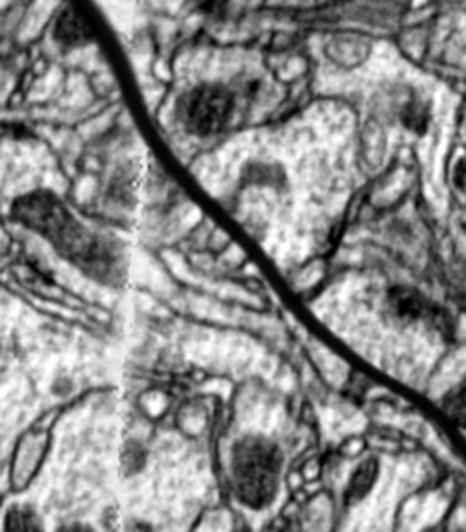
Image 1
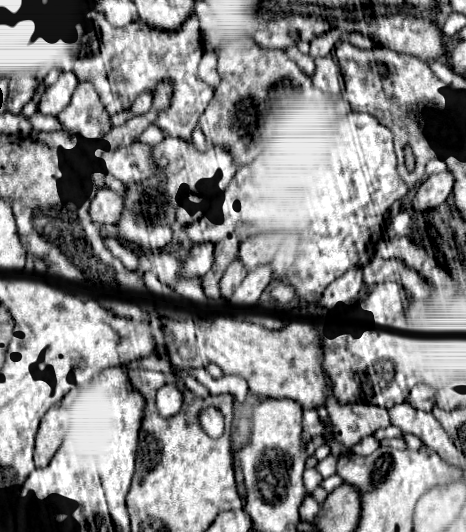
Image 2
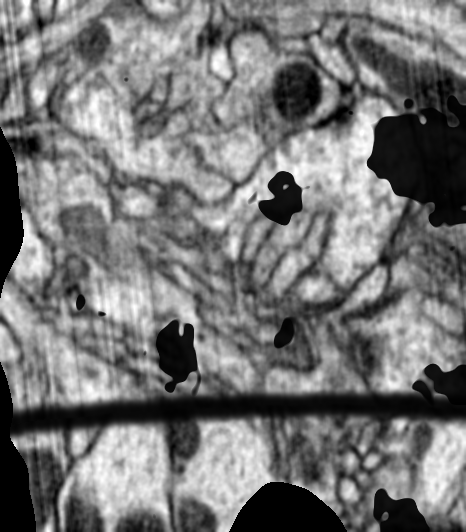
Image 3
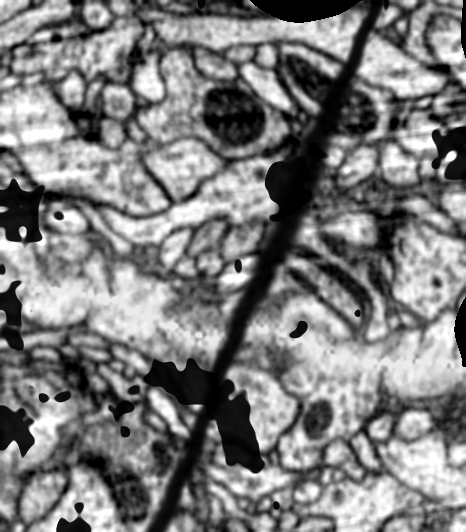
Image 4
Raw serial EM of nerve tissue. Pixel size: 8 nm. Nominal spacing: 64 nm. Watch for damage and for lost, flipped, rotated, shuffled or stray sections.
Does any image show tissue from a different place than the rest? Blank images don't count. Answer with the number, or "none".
none

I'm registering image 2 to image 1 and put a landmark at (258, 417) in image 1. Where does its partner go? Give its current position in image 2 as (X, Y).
(273, 416)

